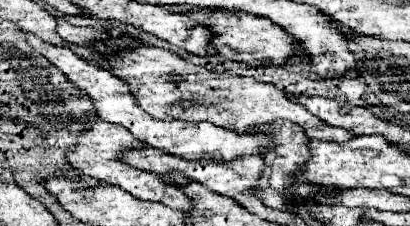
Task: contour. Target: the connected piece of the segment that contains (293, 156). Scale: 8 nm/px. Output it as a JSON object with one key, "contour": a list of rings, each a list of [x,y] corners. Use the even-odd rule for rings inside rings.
{"contour":[[[278,120],[278,122],[270,122],[270,124],[262,124],[262,126],[254,126],[252,128],[254,134],[264,134],[274,142],[272,150],[266,150],[264,154],[260,154],[264,158],[264,172],[258,178],[254,188],[254,194],[268,206],[274,210],[286,210],[286,200],[282,198],[282,190],[294,190],[294,194],[298,194],[300,198],[304,198],[306,202],[314,202],[314,198],[310,198],[310,194],[314,190],[318,190],[318,186],[310,186],[310,184],[298,184],[294,182],[294,178],[298,176],[298,170],[304,166],[308,154],[308,136],[304,134],[304,130],[298,124],[292,124],[288,120]]]}

